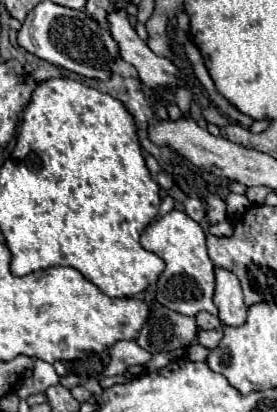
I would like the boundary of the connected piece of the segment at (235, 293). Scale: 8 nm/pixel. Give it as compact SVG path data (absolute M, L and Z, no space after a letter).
M215 268L215 306L219 308L219 320L225 326L241 326L247 318L247 306L237 276L223 268Z

